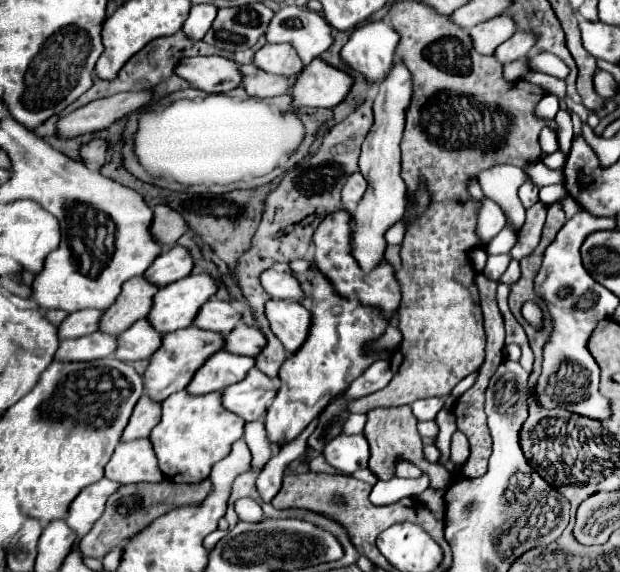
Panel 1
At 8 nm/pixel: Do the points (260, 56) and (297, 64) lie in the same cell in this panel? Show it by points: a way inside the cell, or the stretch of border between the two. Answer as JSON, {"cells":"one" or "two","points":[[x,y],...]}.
{"cells":"one","points":[[277,66]]}

